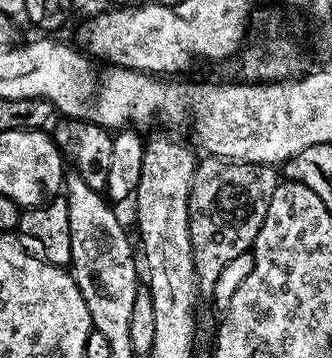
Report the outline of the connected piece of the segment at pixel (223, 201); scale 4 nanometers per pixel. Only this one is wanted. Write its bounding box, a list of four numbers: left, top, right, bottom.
[188,157,278,292]

